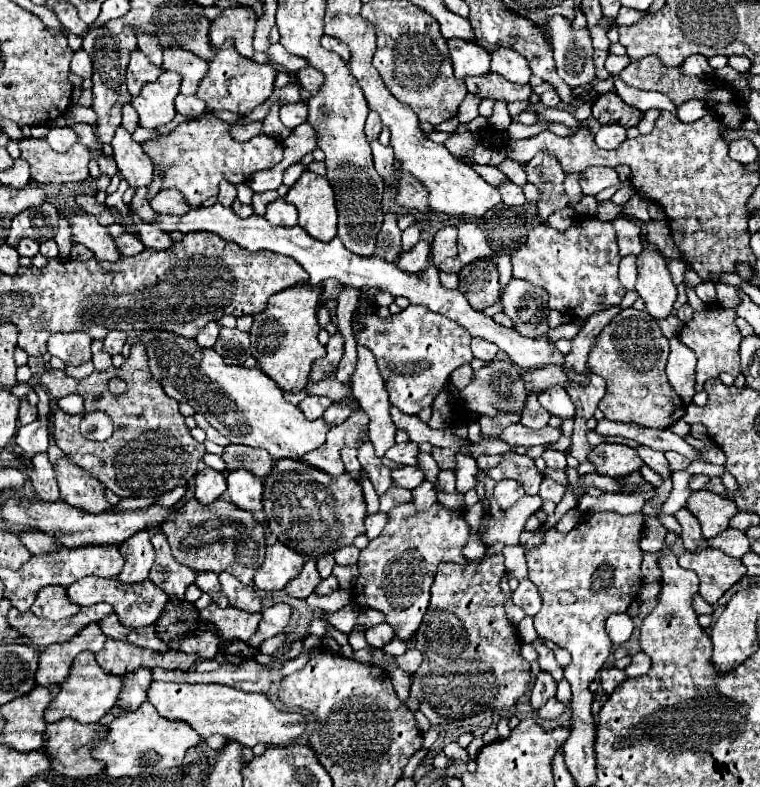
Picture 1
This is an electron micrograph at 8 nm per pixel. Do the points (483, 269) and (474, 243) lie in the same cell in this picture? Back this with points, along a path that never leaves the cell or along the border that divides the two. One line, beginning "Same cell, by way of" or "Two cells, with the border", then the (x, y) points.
Two cells, with the border (461, 265), (468, 265), (472, 262), (481, 259), (494, 260)

